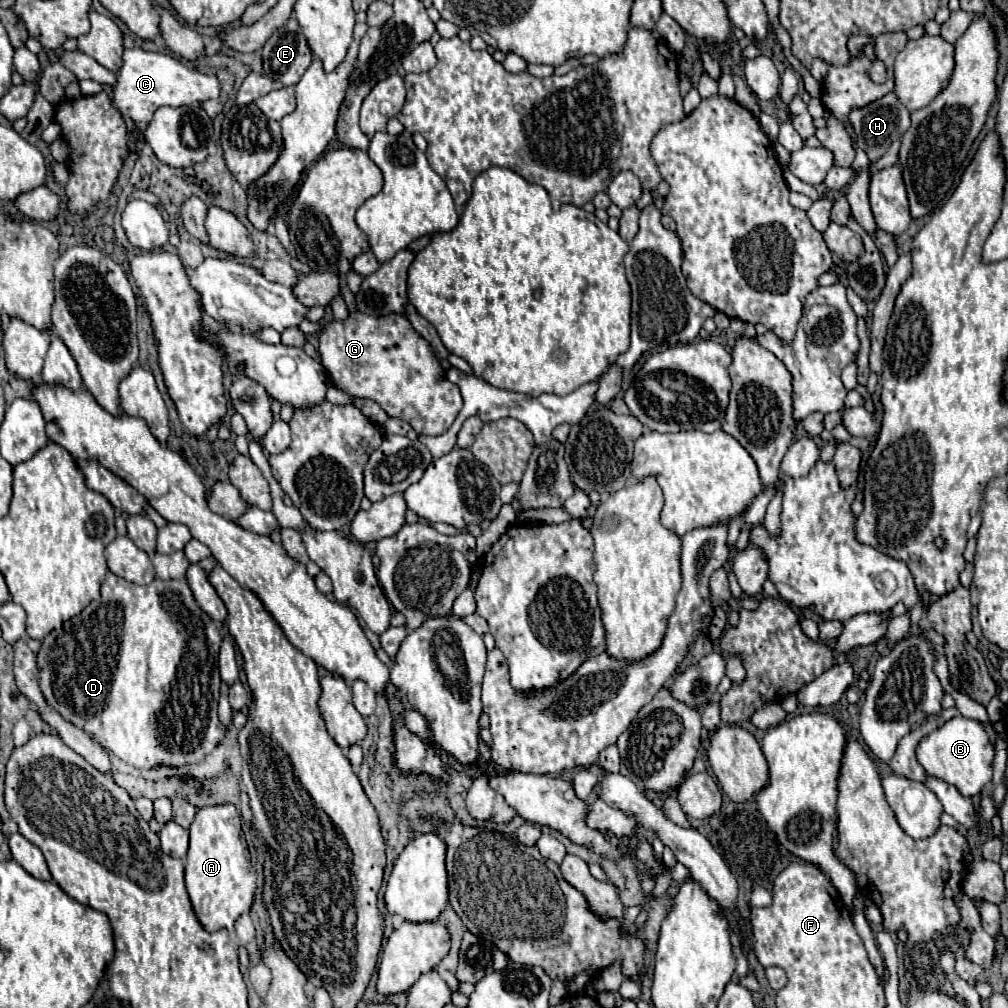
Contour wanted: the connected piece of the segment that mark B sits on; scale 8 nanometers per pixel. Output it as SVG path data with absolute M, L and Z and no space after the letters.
M955 716L927 734L917 746L917 760L929 776L953 784L965 798L981 794L993 778L993 744L981 722L965 716Z

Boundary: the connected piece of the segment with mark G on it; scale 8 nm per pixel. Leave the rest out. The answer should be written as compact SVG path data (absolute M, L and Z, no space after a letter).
M353 312L343 322L327 324L319 334L321 364L329 372L333 384L349 396L371 398L395 418L403 418L417 434L439 436L463 408L459 388L443 378L431 346L423 340L409 320L399 314L381 318Z

